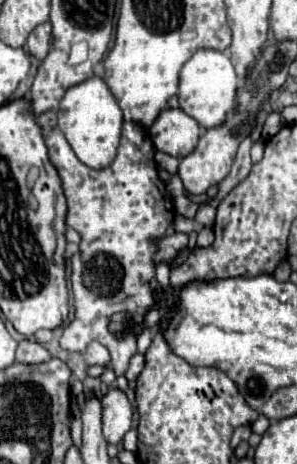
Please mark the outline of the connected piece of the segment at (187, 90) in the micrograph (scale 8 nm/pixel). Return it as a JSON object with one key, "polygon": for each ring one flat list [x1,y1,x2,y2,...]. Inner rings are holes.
{"polygon":[[199,49,181,69,179,93,177,93,179,107,205,129,217,127,227,119,227,115,235,107,235,91,237,91,237,73,233,69,233,63,223,51]]}

